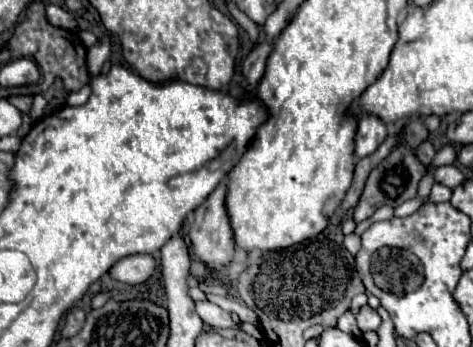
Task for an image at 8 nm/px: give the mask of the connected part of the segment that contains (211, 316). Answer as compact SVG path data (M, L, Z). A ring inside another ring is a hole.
M210 300L196 302L196 312L204 320L204 324L210 324L214 328L232 328L232 326L236 326L232 316L228 312L224 312L220 306L216 306L214 302L210 302Z

